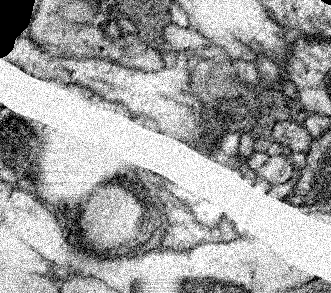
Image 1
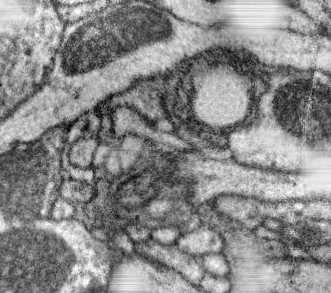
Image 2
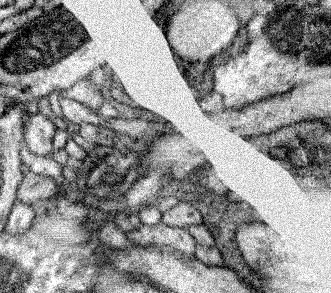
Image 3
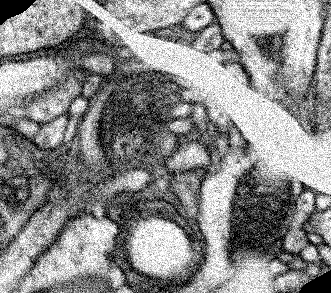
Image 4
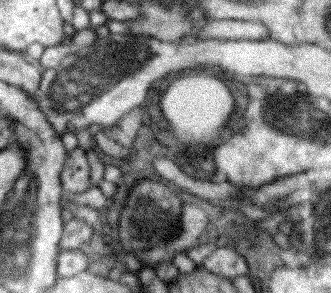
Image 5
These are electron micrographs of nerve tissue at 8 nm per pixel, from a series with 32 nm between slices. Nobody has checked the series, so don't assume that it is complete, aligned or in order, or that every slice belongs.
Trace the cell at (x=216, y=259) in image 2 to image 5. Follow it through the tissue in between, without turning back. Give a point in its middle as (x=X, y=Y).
(x=245, y=286)

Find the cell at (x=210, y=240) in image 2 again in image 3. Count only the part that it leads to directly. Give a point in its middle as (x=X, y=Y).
(x=184, y=215)

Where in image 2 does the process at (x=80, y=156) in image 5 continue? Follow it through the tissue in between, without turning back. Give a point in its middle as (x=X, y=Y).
(x=83, y=152)

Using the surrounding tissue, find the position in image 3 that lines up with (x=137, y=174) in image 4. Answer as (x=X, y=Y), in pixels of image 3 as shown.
(x=127, y=130)

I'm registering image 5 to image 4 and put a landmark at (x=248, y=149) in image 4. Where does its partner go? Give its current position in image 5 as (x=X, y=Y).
(x=63, y=130)

